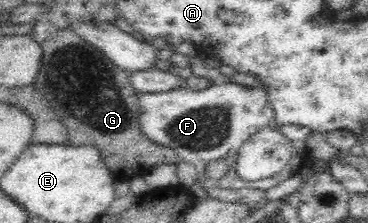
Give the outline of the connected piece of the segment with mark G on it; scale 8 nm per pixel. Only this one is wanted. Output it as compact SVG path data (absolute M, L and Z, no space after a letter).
M69 28L58 29L39 45L42 56L34 88L62 120L58 121L67 130L65 144L97 148L116 180L142 175L158 164L177 165L181 161L175 150L150 142L139 131L136 91L128 84L130 72L116 68L101 50L88 45Z

